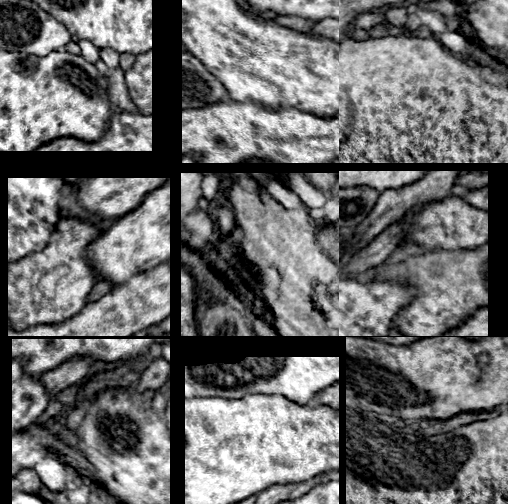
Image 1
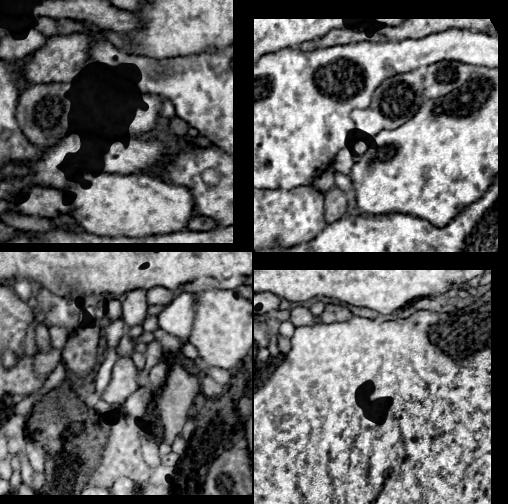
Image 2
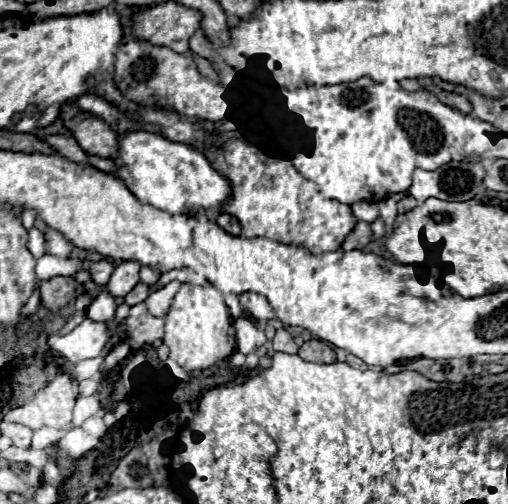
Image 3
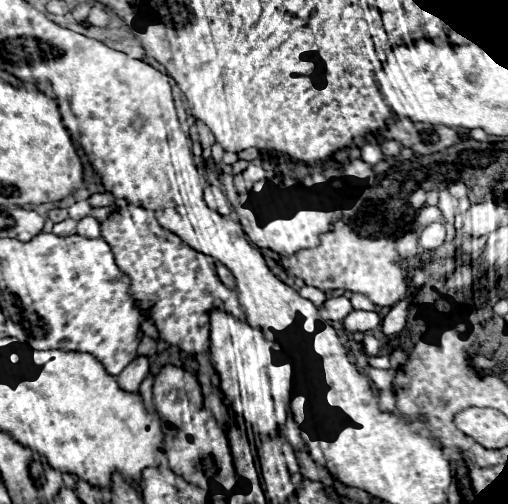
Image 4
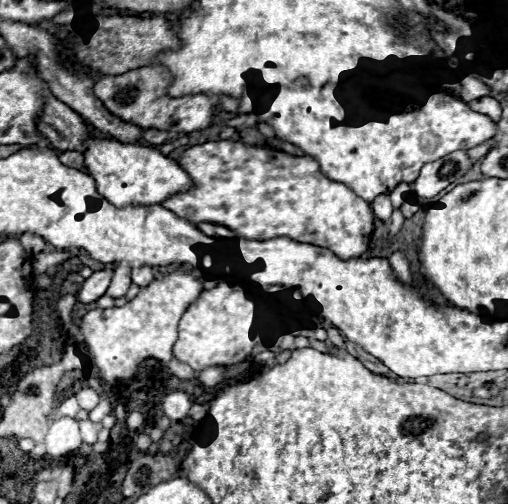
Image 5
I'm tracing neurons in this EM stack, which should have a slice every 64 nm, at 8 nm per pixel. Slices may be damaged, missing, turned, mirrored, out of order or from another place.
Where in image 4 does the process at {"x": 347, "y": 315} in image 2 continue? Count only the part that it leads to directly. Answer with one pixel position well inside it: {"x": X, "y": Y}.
{"x": 201, "y": 132}

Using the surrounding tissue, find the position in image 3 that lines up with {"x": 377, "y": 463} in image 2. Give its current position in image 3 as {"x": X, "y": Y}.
{"x": 317, "y": 503}

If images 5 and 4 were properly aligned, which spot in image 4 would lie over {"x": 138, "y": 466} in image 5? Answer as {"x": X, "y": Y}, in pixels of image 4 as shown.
{"x": 429, "y": 147}

